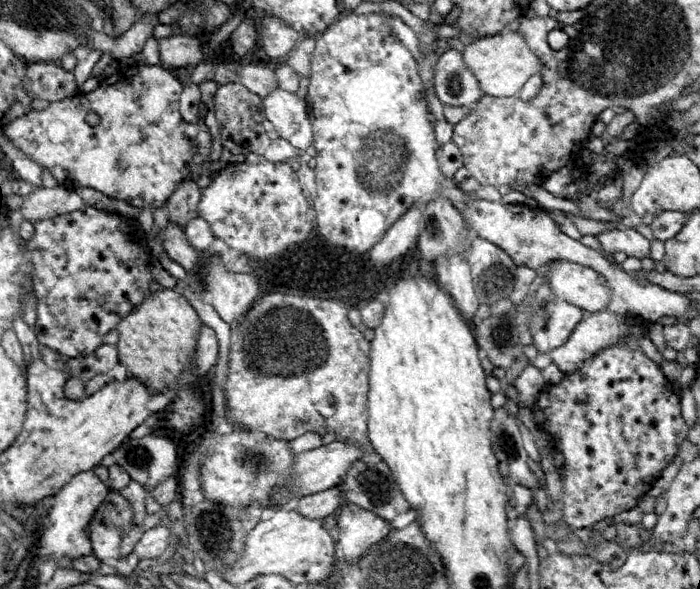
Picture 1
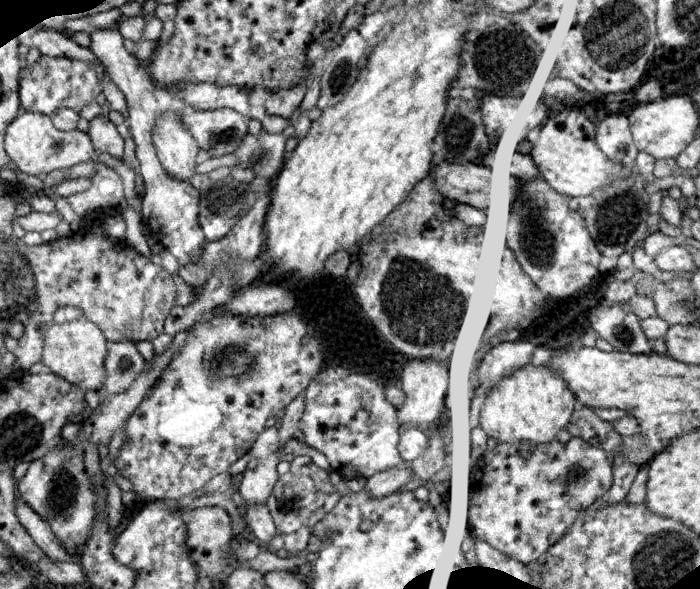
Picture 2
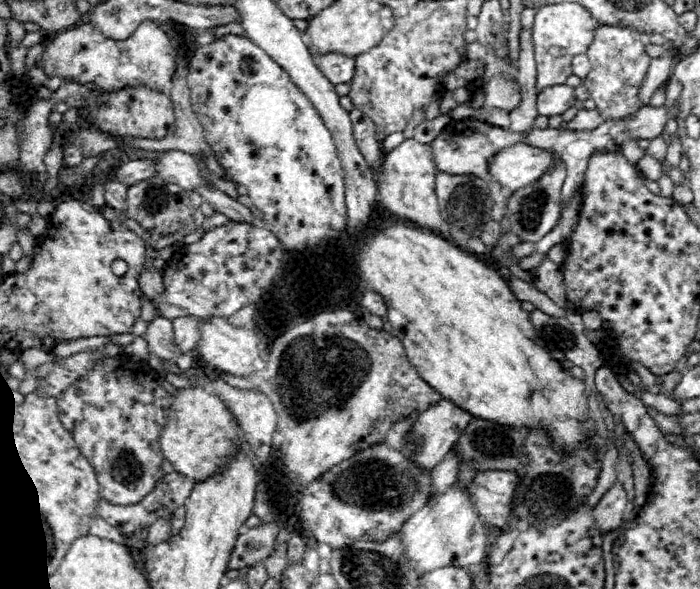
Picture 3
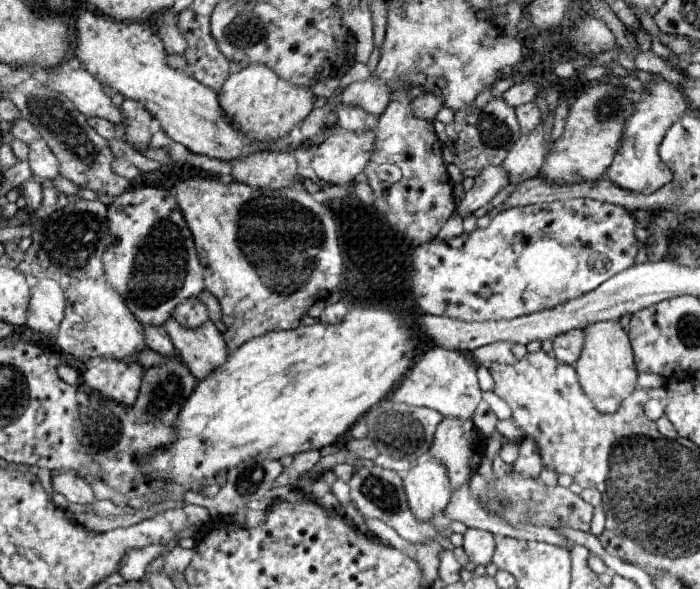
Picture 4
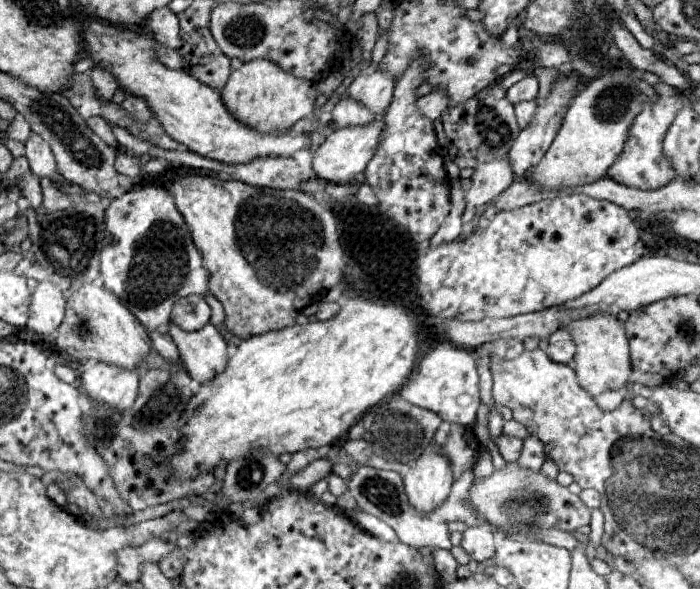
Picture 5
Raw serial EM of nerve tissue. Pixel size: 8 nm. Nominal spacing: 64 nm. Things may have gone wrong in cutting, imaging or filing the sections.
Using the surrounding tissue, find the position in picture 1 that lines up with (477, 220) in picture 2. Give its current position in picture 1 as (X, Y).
(303, 442)

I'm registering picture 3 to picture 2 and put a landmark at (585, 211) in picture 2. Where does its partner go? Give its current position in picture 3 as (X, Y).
(380, 540)

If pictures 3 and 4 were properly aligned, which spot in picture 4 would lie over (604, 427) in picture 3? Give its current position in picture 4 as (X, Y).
(151, 501)

